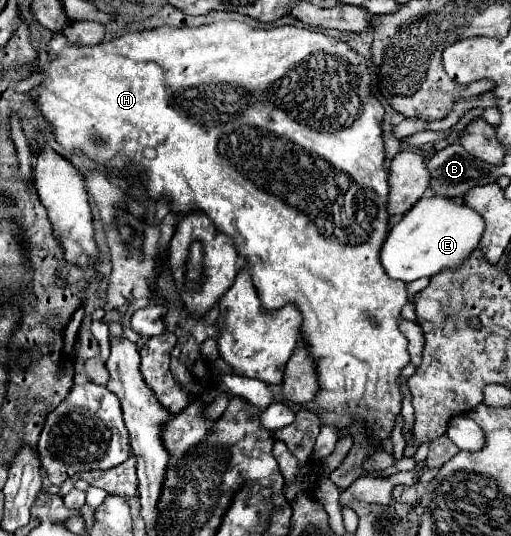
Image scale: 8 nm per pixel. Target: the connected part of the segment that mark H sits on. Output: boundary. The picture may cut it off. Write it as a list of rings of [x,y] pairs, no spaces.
[[[225,20],[225,22],[215,22],[215,24],[207,24],[207,26],[199,26],[199,28],[171,28],[171,26],[161,26],[155,30],[145,30],[145,32],[133,32],[133,34],[125,34],[123,38],[115,38],[111,42],[105,44],[97,44],[97,46],[73,46],[69,44],[63,36],[55,36],[51,38],[51,42],[47,44],[47,56],[49,62],[41,66],[43,72],[43,82],[41,82],[41,94],[37,96],[37,106],[43,112],[43,116],[47,118],[47,122],[53,126],[53,132],[57,136],[57,142],[67,150],[67,152],[83,152],[87,158],[91,158],[93,162],[97,162],[99,166],[105,168],[113,168],[113,170],[123,170],[123,168],[137,168],[141,170],[147,178],[141,178],[147,186],[147,194],[157,200],[161,194],[165,194],[169,198],[169,210],[173,210],[177,216],[191,212],[191,210],[201,210],[205,212],[217,230],[225,232],[227,236],[231,236],[235,240],[235,246],[239,250],[241,256],[245,256],[245,260],[251,264],[251,276],[253,276],[253,284],[257,288],[257,294],[261,298],[261,304],[265,310],[273,310],[273,308],[281,308],[289,302],[293,302],[295,306],[299,306],[301,314],[303,314],[303,328],[301,334],[305,338],[305,342],[309,344],[309,350],[313,354],[313,358],[317,360],[317,372],[319,372],[319,386],[321,390],[327,392],[319,392],[317,394],[317,404],[319,404],[319,416],[323,424],[335,424],[339,432],[343,432],[351,422],[363,420],[369,434],[375,436],[375,442],[381,444],[381,438],[387,438],[391,434],[395,416],[401,412],[401,392],[399,392],[399,372],[409,364],[409,352],[407,352],[407,338],[405,334],[399,330],[399,322],[401,322],[401,308],[409,302],[409,294],[407,294],[407,286],[401,280],[391,280],[379,260],[379,252],[381,246],[389,234],[389,212],[387,212],[387,204],[389,204],[389,172],[385,170],[385,146],[383,146],[383,116],[385,116],[385,108],[381,106],[381,102],[373,96],[371,92],[371,74],[367,68],[367,60],[355,52],[353,48],[349,48],[347,42],[339,40],[339,38],[331,38],[319,30],[313,30],[309,26],[295,26],[295,24],[285,24],[285,26],[277,26],[277,28],[255,28],[249,26],[245,22],[233,22],[233,20]]]

